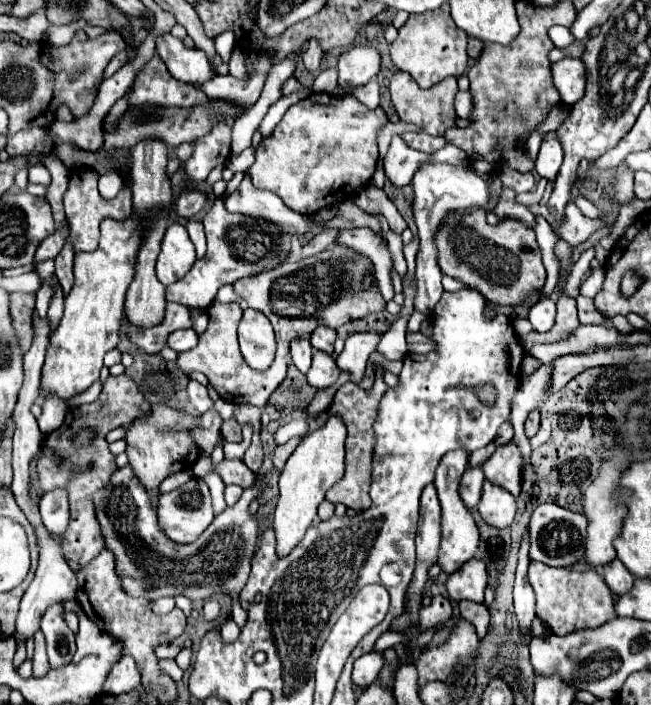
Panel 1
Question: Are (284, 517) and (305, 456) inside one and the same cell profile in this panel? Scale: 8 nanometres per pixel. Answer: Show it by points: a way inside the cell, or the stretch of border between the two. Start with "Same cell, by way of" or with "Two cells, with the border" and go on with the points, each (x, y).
Same cell, by way of (306, 484)

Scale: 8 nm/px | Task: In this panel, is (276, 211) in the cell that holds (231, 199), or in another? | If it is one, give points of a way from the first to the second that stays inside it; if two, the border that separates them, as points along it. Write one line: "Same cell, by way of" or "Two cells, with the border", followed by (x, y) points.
Same cell, by way of (252, 206)

